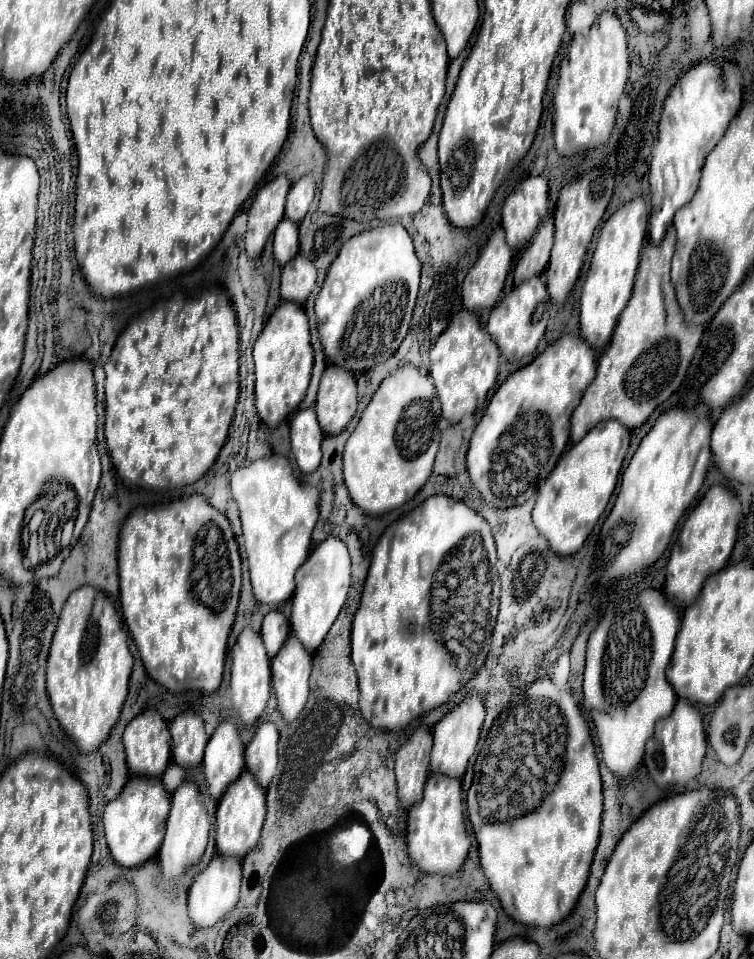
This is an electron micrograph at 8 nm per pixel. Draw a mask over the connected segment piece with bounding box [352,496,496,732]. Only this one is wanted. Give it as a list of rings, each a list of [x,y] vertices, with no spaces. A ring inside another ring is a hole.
[[[432,496],[424,500],[418,508],[414,508],[410,514],[390,524],[374,548],[372,564],[362,592],[362,602],[354,616],[354,634],[352,634],[352,662],[358,672],[360,710],[362,716],[374,728],[394,732],[406,728],[410,720],[448,702],[450,694],[458,692],[466,682],[466,678],[470,678],[486,660],[488,640],[466,640],[476,650],[470,652],[472,658],[466,664],[460,662],[460,656],[448,656],[448,660],[420,660],[420,648],[424,648],[424,640],[418,640],[418,634],[420,624],[428,620],[428,596],[436,596],[436,590],[450,590],[450,586],[456,586],[446,582],[446,572],[440,572],[440,568],[444,568],[444,556],[448,556],[448,552],[452,552],[452,548],[456,548],[460,540],[480,540],[480,544],[488,544],[488,556],[496,556],[490,526],[478,512],[474,512],[464,502],[454,500],[450,496]]]

